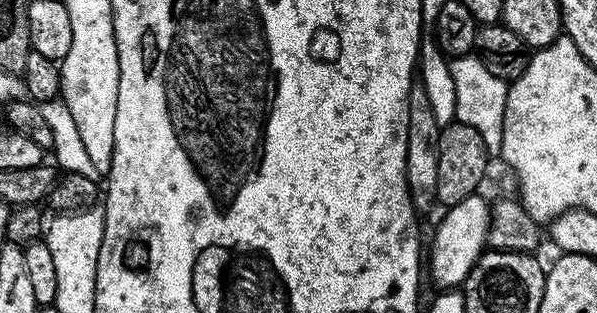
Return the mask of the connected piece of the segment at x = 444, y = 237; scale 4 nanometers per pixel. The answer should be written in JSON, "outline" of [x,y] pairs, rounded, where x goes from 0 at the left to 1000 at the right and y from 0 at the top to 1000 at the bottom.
{"outline":[[[797,617],[779,629],[779,642],[765,642],[765,655],[747,665],[740,681],[742,703],[729,725],[729,754],[722,764],[722,891],[735,923],[767,920],[786,885],[786,859],[809,812],[817,786],[816,725],[822,716],[822,668],[817,639],[807,636],[807,620]]]}

